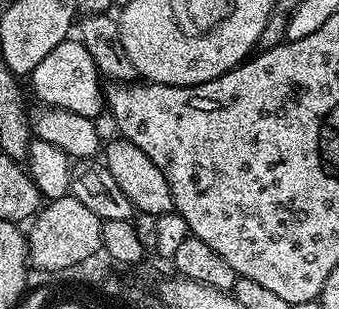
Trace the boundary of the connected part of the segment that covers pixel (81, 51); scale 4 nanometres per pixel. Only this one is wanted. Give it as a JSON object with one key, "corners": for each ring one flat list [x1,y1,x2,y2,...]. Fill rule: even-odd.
{"corners":[[67,39,50,51,39,67,31,75,33,81,33,93,38,97,40,104,55,109,75,111,75,115,83,115,94,119,100,118,102,109,106,108,107,101,103,96,103,78,96,67,95,61,87,51,87,47,78,39]]}

